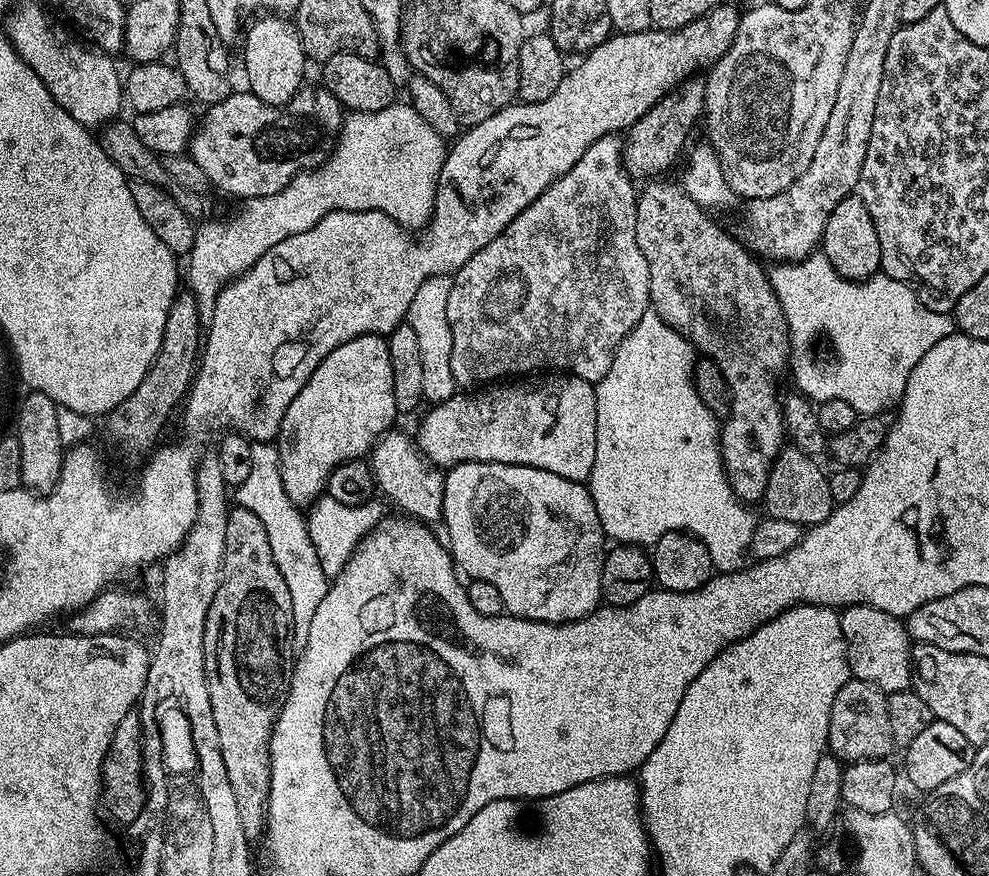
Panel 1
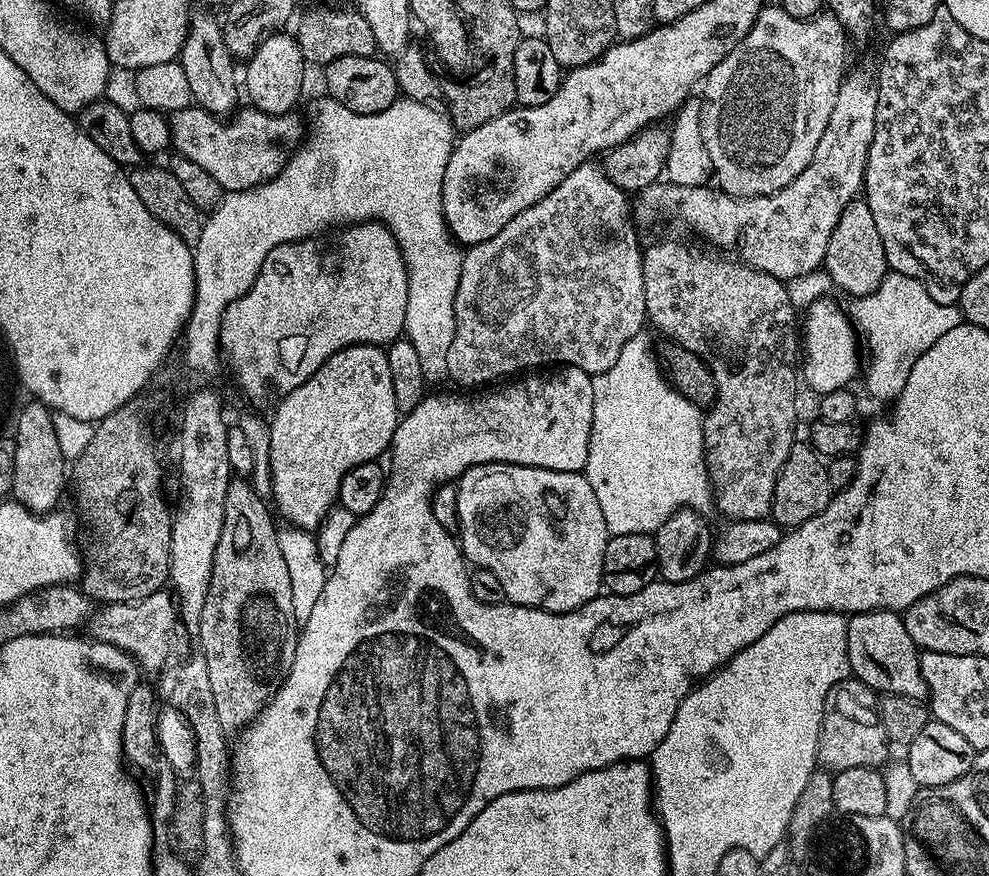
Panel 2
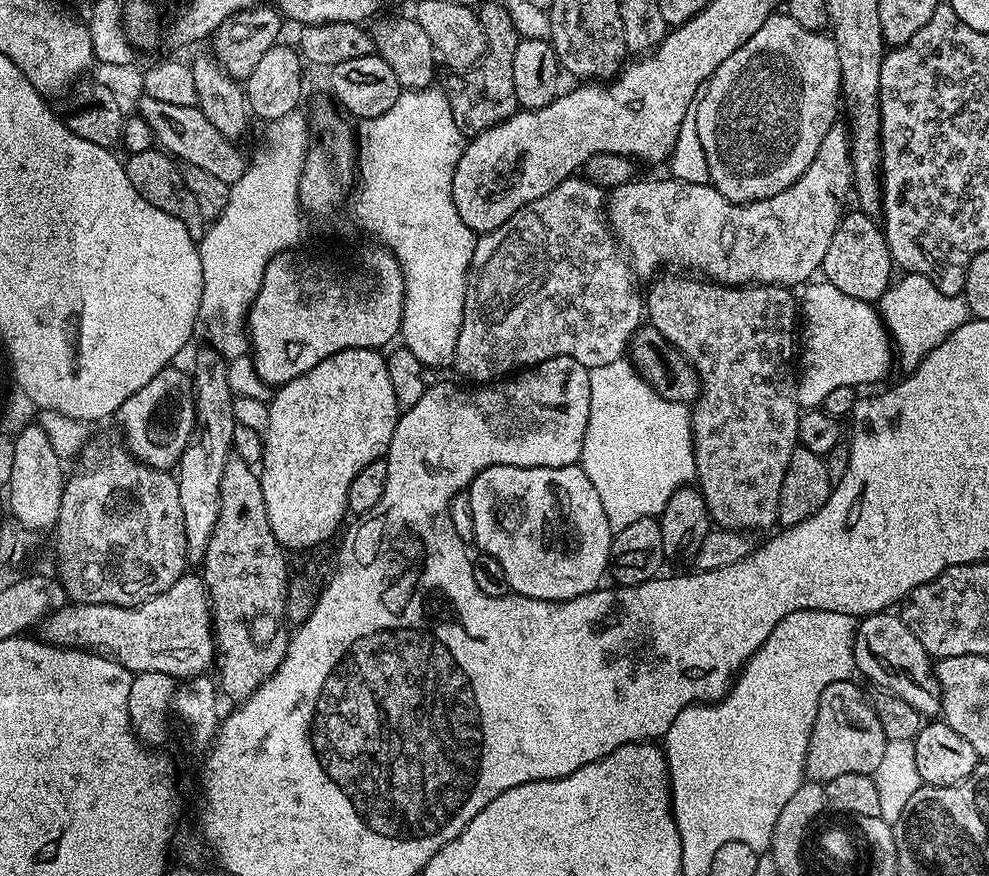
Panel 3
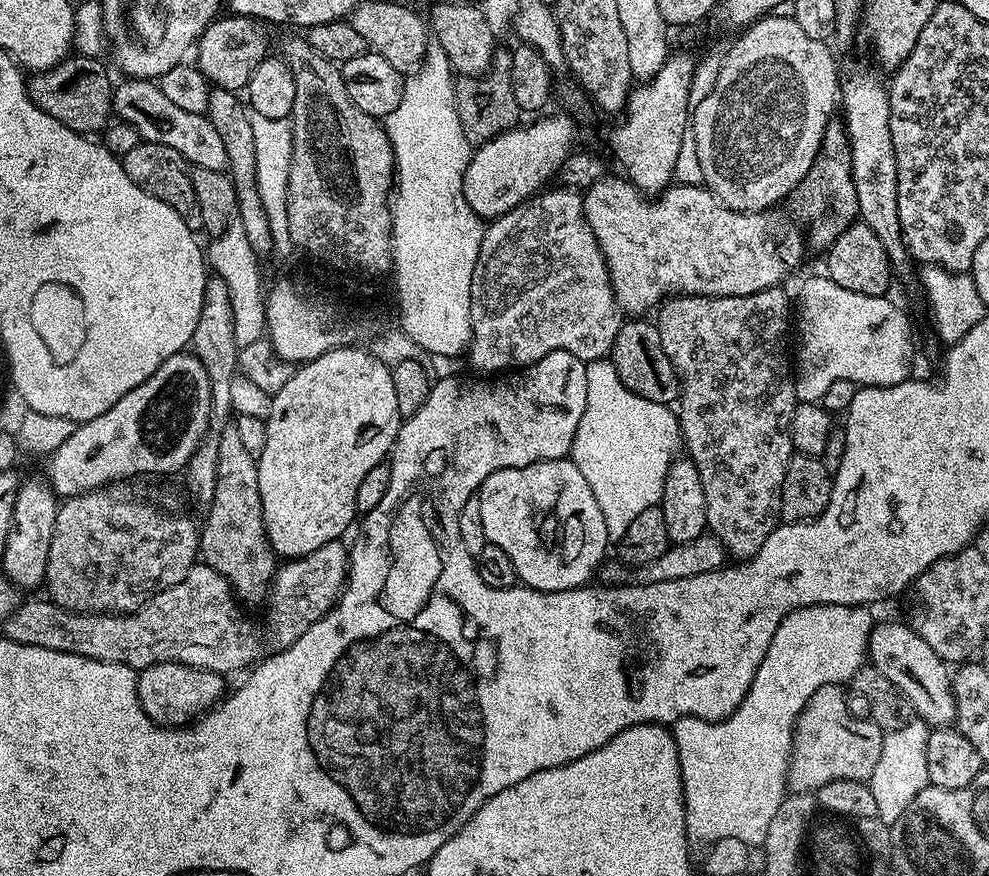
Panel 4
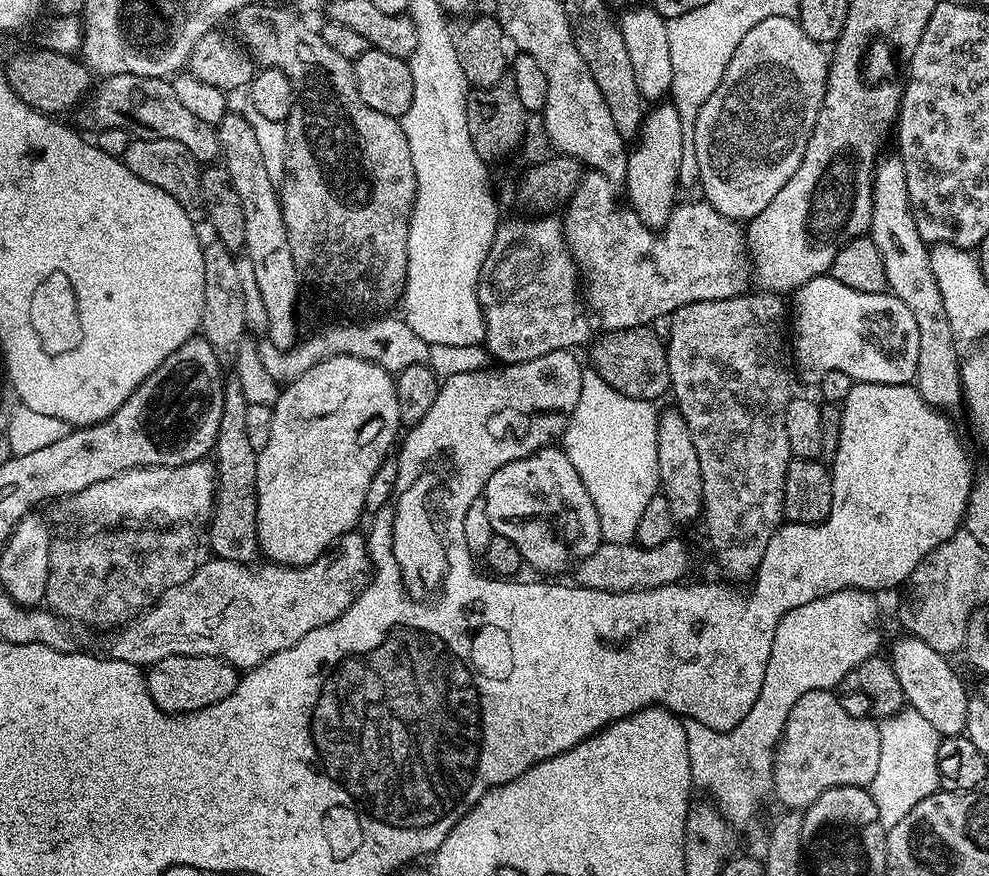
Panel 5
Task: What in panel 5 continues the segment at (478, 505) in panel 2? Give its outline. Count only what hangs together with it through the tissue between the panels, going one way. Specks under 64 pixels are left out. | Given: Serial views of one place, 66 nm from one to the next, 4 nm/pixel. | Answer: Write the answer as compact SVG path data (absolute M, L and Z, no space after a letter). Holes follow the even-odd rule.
M559 447L540 448L526 458L518 458L502 466L486 482L483 500L486 502L486 514L490 514L490 526L495 535L510 538L522 554L525 565L540 572L564 572L575 569L580 561L586 559L602 542L598 510L590 502L590 493L582 486L574 462Z

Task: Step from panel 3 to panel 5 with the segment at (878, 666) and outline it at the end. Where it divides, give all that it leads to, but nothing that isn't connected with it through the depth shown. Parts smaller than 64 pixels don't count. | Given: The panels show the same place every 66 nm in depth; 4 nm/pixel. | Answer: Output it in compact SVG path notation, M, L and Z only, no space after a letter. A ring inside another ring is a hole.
M900 634L892 644L892 653L886 659L892 665L894 678L902 685L907 707L912 708L939 736L959 736L966 726L966 706L970 695L964 689L964 680L952 669L952 664L945 653L934 650L934 646L926 646L917 636Z

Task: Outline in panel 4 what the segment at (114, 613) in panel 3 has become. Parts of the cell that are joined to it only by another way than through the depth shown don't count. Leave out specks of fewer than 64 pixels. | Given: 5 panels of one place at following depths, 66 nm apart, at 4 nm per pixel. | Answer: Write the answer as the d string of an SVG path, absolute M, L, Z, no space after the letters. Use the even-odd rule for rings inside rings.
M343 539L331 540L326 546L277 567L266 597L268 613L264 616L261 636L252 632L250 621L240 617L236 609L237 597L228 579L203 562L196 563L178 586L162 590L136 612L71 612L47 598L21 603L10 618L6 618L2 636L26 646L42 646L46 650L78 654L82 658L137 670L174 662L229 674L235 668L247 669L261 658L290 647L330 611L340 599L348 578L350 548L344 543Z

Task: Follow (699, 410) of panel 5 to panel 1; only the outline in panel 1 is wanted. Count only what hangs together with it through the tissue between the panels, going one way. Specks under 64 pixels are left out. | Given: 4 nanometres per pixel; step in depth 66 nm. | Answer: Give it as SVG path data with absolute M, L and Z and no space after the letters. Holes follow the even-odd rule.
M653 178L647 181L636 197L634 234L650 270L648 298L656 315L688 337L692 347L716 363L725 376L731 404L720 429L724 472L739 500L760 502L764 498L772 463L786 444L782 392L776 389L776 383L783 372L785 375L790 364L788 323L772 289L769 275L760 269L761 261L743 243L740 245L734 237L727 236L708 217L711 215L705 208L694 202L683 183L676 181L675 184L668 179Z

